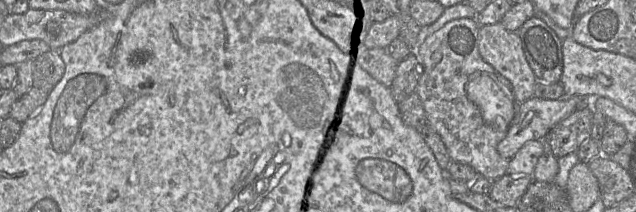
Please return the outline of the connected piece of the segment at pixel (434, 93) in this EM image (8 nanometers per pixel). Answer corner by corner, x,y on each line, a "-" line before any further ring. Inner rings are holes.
461,18
449,21
429,35
415,50
422,65
422,74
415,92
424,107
427,124
440,135
452,161
468,164
479,176
495,181
507,174
510,159
501,157
498,145
505,138
517,113
517,107
521,103
515,100
511,83
501,77
481,57
479,29
480,25
474,18

